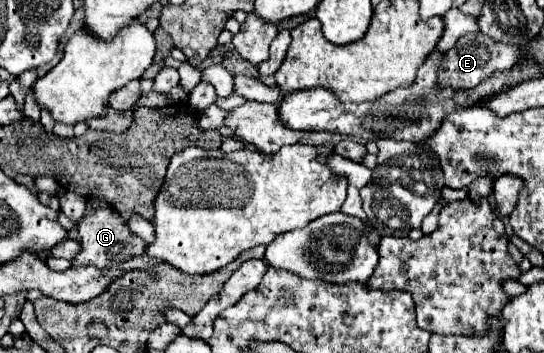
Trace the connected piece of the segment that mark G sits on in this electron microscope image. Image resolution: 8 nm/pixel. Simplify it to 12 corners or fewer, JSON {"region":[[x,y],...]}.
{"region":[[114,209],[78,223],[82,249],[72,267],[114,267],[144,253]]}

